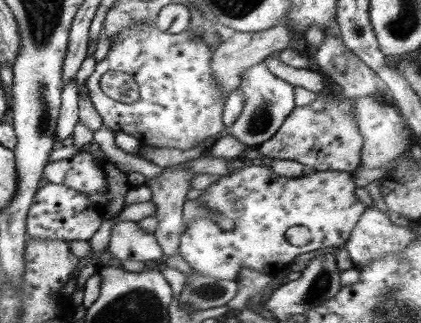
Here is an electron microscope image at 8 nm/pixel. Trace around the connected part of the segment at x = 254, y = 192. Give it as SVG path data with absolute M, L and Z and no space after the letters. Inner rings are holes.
M260 162L251 166L236 164L227 175L223 175L219 181L204 190L204 194L197 199L206 203L209 216L187 223L185 231L180 236L179 254L193 272L214 279L238 282L240 270L244 267L273 277L284 271L302 254L328 246L341 248L347 242L366 209L365 204L357 199L355 190L357 186L351 172L308 170L303 176L285 178L277 176L270 167ZM215 214L229 218L235 224L235 228L222 230L212 221ZM293 226L305 226L311 231L311 240L306 245L295 246L286 240L285 233Z

